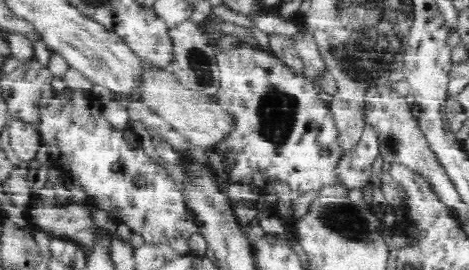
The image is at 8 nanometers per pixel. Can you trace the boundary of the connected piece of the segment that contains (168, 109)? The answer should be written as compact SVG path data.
M155 68L145 70L142 97L145 97L145 102L157 116L169 122L171 126L179 128L189 141L206 151L217 149L239 129L237 117L227 113L218 101L209 100L209 96L185 89L169 70L161 71Z

